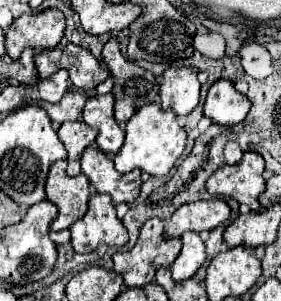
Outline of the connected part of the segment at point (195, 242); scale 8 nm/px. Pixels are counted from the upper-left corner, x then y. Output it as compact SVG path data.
M184 232L182 234L182 252L170 266L172 278L176 282L182 282L186 278L192 278L196 270L206 262L206 246L202 238L196 232Z

